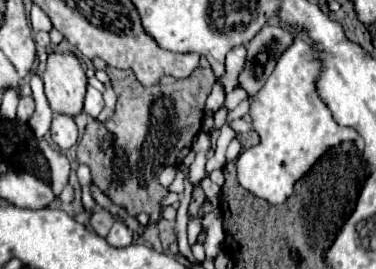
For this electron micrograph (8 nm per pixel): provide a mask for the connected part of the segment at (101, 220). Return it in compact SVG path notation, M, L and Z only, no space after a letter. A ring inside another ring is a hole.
M96 209L96 213L92 215L92 219L90 219L90 225L92 225L92 229L100 235L100 237L106 237L108 235L108 231L110 231L110 227L112 227L112 223L114 223L114 219L112 219L112 215L108 213L108 211L104 211L104 209Z

